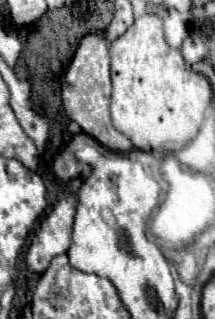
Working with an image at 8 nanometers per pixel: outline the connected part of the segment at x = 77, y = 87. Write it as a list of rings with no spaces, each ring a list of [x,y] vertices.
[[[85,35],[73,55],[73,61],[63,79],[63,107],[67,115],[81,125],[81,129],[95,137],[103,147],[111,151],[129,151],[133,145],[123,133],[113,129],[109,119],[109,99],[111,99],[111,77],[109,77],[109,53],[107,39],[101,35]]]

